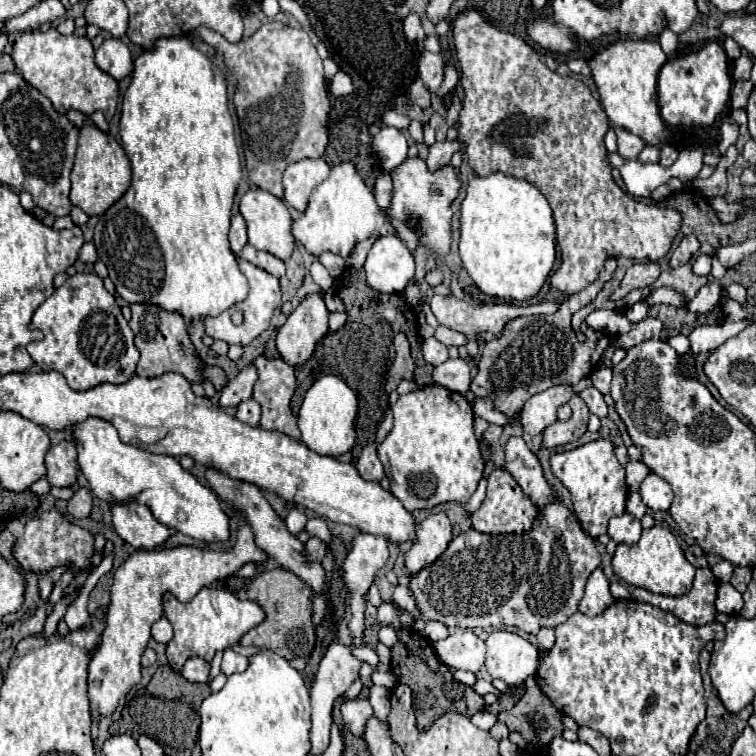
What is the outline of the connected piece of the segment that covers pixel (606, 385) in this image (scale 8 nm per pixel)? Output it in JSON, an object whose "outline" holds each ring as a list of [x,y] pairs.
{"outline":[[[598,367],[592,375],[590,375],[590,379],[592,379],[592,385],[600,391],[600,393],[610,393],[610,381],[612,381],[612,371],[610,371],[610,367]]]}

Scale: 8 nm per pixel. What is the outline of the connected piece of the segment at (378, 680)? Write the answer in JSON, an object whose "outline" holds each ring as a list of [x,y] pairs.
{"outline":[[[374,671],[372,673],[372,681],[374,684],[380,685],[391,691],[392,689],[396,688],[398,679],[392,671],[387,672],[377,672]]]}

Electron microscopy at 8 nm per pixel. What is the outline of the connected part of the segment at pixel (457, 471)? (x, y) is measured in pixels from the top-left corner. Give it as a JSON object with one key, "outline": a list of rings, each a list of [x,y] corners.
{"outline":[[[426,385],[408,395],[402,395],[392,405],[392,413],[394,413],[394,427],[378,447],[378,457],[390,479],[390,491],[410,511],[432,509],[434,505],[446,501],[466,503],[470,495],[476,491],[476,485],[484,469],[484,463],[480,463],[478,439],[474,437],[474,429],[472,429],[472,419],[474,419],[472,405],[466,401],[466,397],[448,391],[446,387],[440,385]]]}

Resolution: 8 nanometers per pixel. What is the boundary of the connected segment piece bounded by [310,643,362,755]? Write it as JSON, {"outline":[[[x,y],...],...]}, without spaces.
{"outline":[[[332,643],[316,671],[314,685],[310,689],[310,699],[312,699],[312,751],[310,755],[322,755],[330,743],[330,725],[332,725],[332,705],[336,697],[340,697],[356,679],[360,671],[360,661],[352,659],[352,653],[348,651],[348,645]]]}

